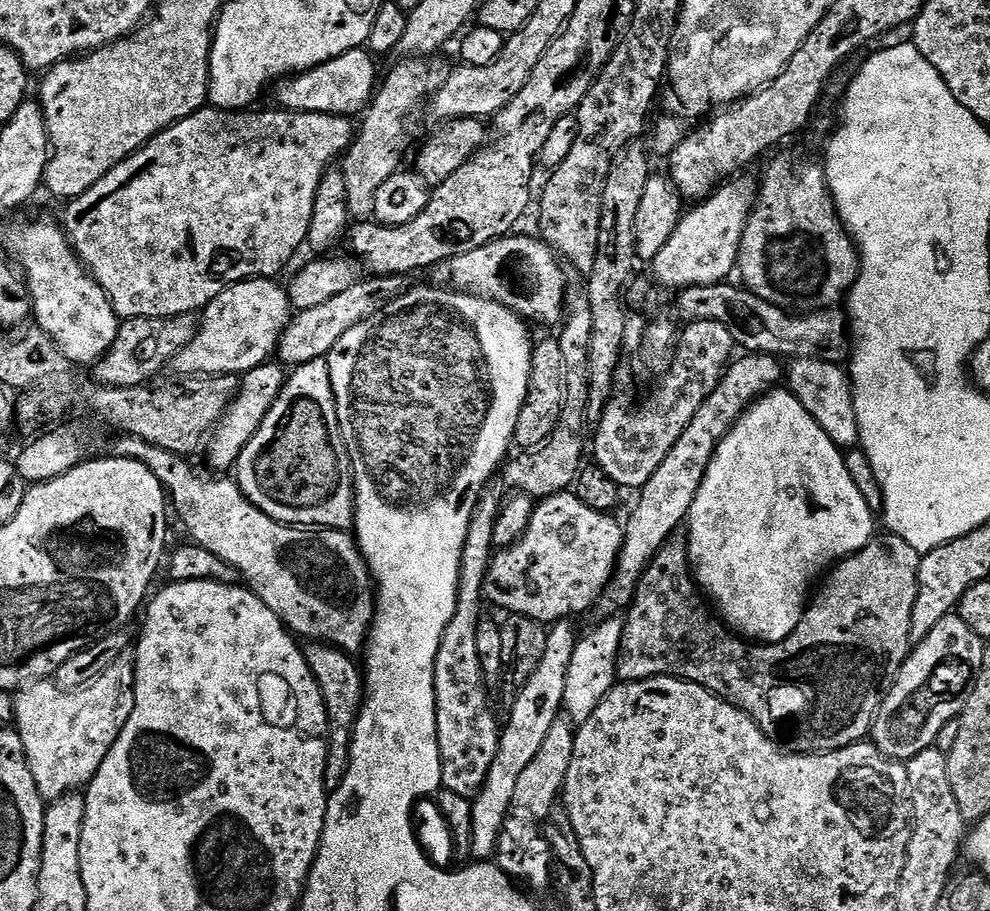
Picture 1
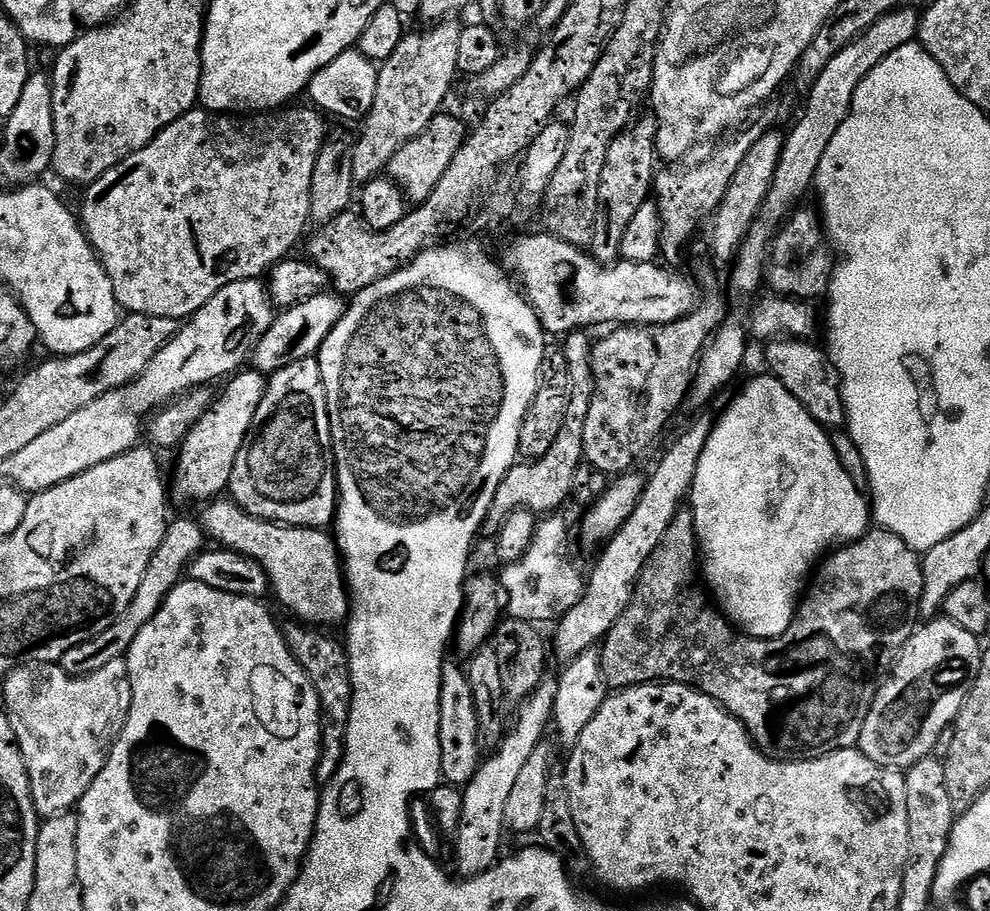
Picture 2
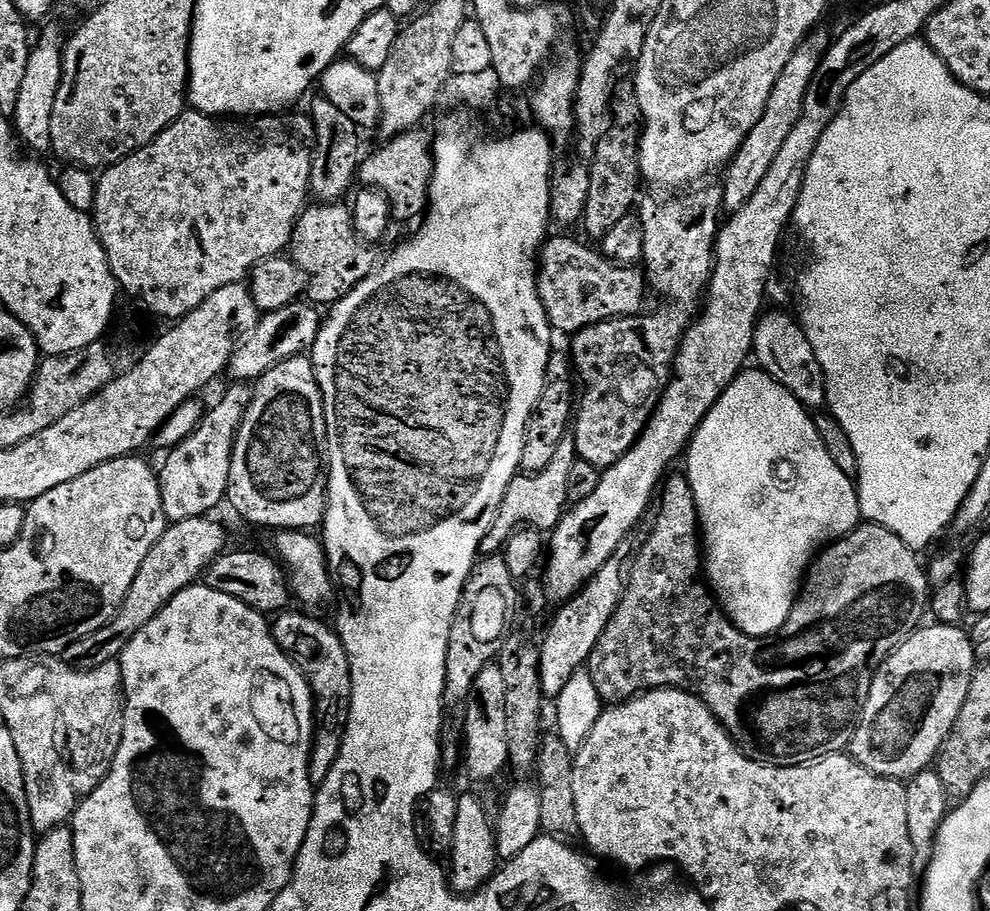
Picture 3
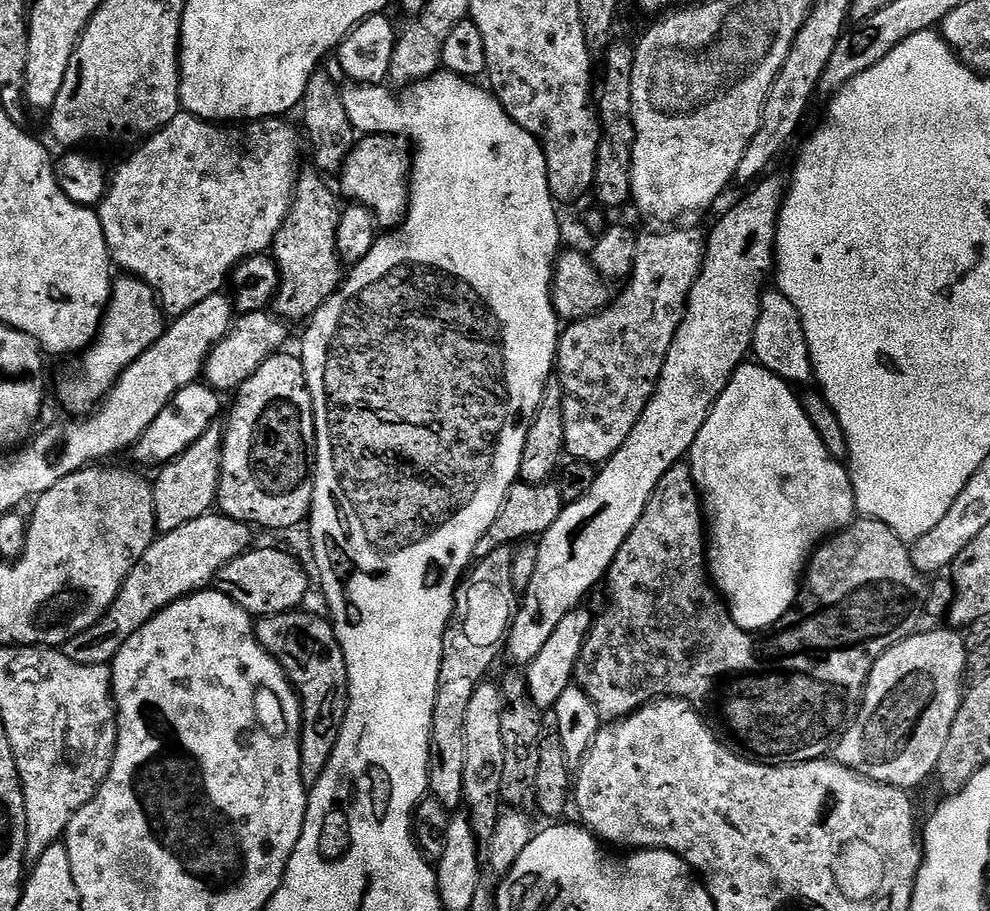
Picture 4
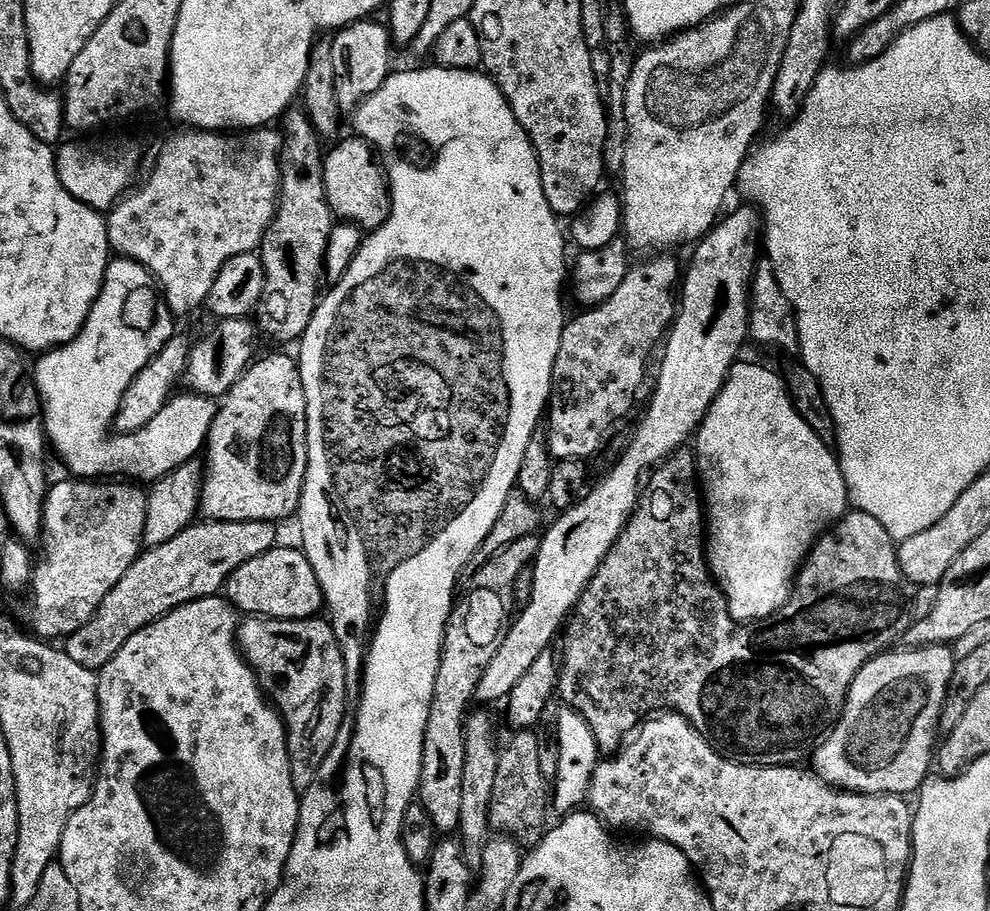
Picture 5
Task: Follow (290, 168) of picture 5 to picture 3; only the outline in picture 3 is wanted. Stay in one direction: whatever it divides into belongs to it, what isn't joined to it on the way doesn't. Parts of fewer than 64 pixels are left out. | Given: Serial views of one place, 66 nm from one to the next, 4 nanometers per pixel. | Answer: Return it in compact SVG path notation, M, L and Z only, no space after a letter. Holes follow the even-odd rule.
M344 202L309 203L292 231L290 259L304 272L307 299L316 306L337 304L367 278L378 263L378 256L372 252L357 235L351 207Z

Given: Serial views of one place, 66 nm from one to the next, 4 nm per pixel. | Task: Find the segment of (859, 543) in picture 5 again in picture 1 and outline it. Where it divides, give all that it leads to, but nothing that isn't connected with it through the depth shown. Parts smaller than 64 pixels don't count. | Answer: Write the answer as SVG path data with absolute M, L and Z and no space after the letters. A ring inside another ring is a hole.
M680 534L672 535L645 570L627 609L616 663L617 677L627 682L673 676L702 686L742 709L767 736L796 754L833 752L861 743L871 733L880 703L896 683L896 675L914 644L912 619L922 553L902 542L900 536L889 535L887 539L873 538L855 556L847 556L835 565L819 585L820 593L818 588L811 597L793 632L777 644L761 644L745 643L718 619L692 574L687 539Z

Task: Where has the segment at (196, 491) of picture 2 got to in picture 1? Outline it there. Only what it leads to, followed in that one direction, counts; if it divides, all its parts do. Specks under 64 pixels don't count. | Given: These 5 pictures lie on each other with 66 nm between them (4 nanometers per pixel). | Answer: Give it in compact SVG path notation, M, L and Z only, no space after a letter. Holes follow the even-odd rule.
M276 362L260 364L254 370L243 373L240 380L240 390L237 392L235 400L224 411L224 416L216 423L216 427L212 430L212 435L206 441L208 460L216 467L213 469L217 473L228 474L235 469L246 442L250 442L250 438L254 438L262 418L266 416L270 406L280 396L285 379L285 369Z

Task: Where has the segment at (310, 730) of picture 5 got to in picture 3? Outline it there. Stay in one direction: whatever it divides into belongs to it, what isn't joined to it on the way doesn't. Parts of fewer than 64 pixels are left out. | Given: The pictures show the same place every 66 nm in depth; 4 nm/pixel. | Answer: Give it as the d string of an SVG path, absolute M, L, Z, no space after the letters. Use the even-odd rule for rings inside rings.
M285 611L275 617L272 636L278 646L298 666L312 691L314 705L314 727L312 730L312 757L310 758L310 782L318 786L330 774L330 766L338 758L344 745L344 728L348 725L348 715L352 705L352 671L346 650L340 637L331 627L312 616L300 612Z

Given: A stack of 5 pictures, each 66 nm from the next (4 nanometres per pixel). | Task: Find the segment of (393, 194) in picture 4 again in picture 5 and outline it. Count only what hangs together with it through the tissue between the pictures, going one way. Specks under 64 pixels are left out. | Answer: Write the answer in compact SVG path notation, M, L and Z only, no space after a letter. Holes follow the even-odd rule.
M363 138L341 139L336 149L324 157L324 185L335 219L358 224L365 233L379 230L392 213L392 194L388 190L386 168L378 159L378 153Z

